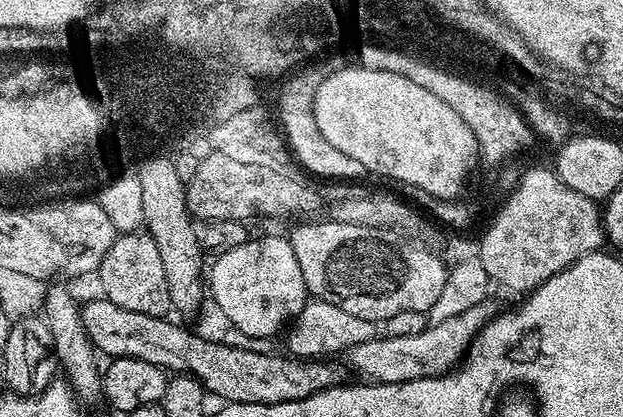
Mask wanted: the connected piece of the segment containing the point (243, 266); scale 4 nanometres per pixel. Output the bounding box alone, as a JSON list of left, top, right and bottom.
[208,235,308,338]

